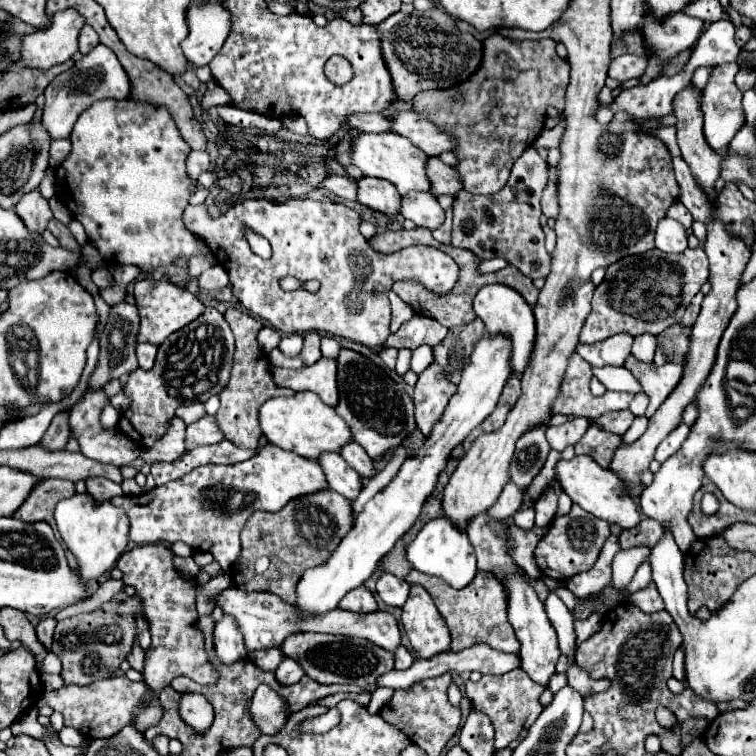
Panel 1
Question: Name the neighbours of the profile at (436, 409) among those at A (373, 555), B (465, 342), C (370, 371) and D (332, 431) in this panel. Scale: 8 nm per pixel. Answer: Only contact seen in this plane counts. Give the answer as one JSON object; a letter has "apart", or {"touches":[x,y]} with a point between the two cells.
{"A":{"touches":[442,411]},"B":{"touches":[444,373]},"C":{"touches":[414,412]},"D":"apart"}

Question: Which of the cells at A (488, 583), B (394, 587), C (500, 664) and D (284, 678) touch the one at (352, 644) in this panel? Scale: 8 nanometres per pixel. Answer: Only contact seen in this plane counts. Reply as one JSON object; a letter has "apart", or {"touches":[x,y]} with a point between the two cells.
{"A":"apart","B":"apart","C":{"touches":[380,675]},"D":{"touches":[296,662]}}

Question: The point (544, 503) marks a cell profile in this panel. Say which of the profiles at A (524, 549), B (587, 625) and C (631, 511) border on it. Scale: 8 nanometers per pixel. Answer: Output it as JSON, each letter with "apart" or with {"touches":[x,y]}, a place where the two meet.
{"A":{"touches":[541,525]},"B":"apart","C":{"touches":[559,485]}}

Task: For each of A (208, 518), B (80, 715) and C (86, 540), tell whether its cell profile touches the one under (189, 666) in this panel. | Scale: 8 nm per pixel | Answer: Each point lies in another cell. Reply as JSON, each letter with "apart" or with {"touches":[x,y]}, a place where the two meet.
{"A":{"touches":[150,543]},"B":{"touches":[145,694]},"C":{"touches":[121,554]}}

